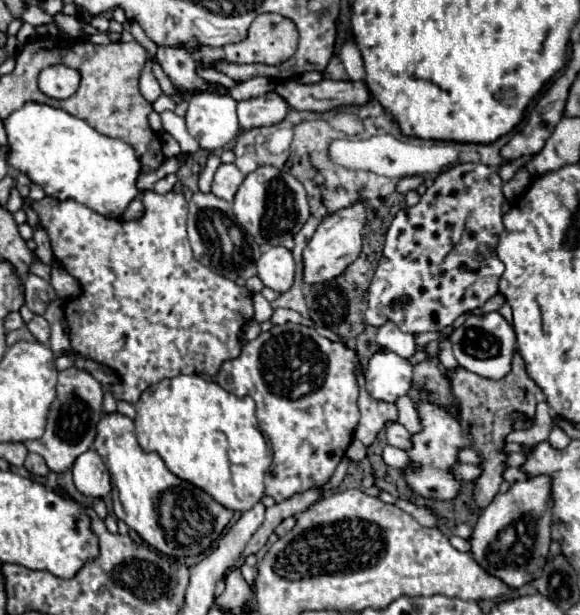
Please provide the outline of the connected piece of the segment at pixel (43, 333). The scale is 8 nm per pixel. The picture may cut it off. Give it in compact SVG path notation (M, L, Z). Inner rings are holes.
M35 316L29 324L27 324L27 328L31 330L31 334L39 340L39 342L49 342L49 334L51 334L51 330L49 330L49 324L47 324L47 320L43 318L43 316Z

